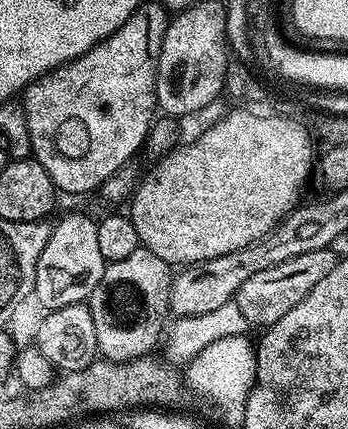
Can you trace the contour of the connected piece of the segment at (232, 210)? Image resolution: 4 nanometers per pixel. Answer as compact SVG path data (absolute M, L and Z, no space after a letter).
M235 107L235 110L224 121L219 121L216 125L209 126L200 135L199 141L193 142L192 145L187 145L187 143L180 144L167 157L154 162L153 169L155 170L148 175L145 181L140 180L138 182L137 188L129 201L129 206L131 205L129 216L137 227L140 246L153 251L153 255L157 255L160 259L165 259L167 265L172 267L196 265L198 261L217 259L217 255L229 255L229 251L241 251L241 247L245 247L249 243L264 237L278 221L282 221L292 209L300 204L299 192L302 191L303 184L307 181L307 172L310 169L312 172L313 169L313 157L311 161L311 143L313 144L313 141L309 136L307 126L294 117L264 115L259 111L250 113L247 109L249 108Z

